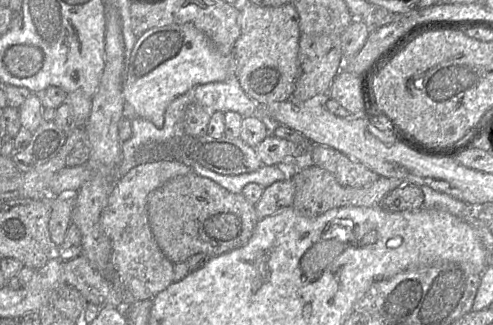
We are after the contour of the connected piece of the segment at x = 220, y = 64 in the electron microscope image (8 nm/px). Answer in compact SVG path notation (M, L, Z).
M170 24L151 28L138 37L131 52L128 72L123 82L123 97L132 116L152 121L158 128L164 123L167 106L196 85L222 82L231 75L232 56L221 53L209 37L192 24Z

